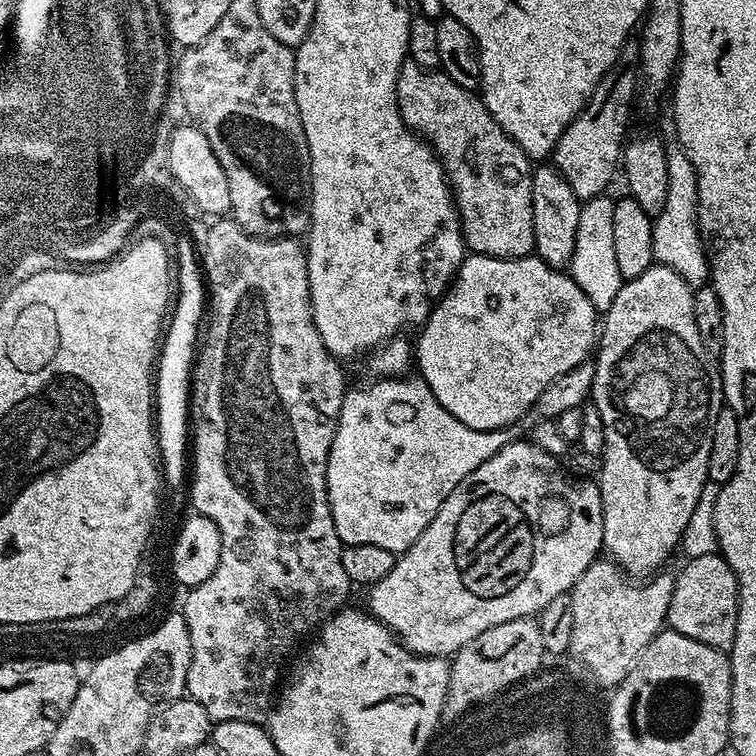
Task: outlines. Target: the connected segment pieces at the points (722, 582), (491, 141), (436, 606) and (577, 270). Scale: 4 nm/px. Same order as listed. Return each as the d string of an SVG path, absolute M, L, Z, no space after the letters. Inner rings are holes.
M712 552L694 557L680 573L675 573L666 624L671 631L694 638L694 642L728 650L732 647L738 626L740 583L724 557Z
M405 59L396 83L396 101L404 125L431 144L433 152L439 156L444 166L448 184L456 198L456 210L460 214L460 229L464 231L465 245L473 253L498 259L522 259L533 255L535 236L531 178L534 168L530 157L506 135L498 122L494 122L483 99L476 92L458 86L458 82L454 82L454 78L442 70L419 68L414 61Z
M513 439L511 444L507 444L498 454L494 454L492 460L484 463L484 467L479 472L471 472L465 480L458 482L458 486L454 486L451 497L445 498L442 502L440 512L434 514L434 518L424 527L424 533L397 559L394 570L390 570L386 578L382 578L367 589L367 611L371 612L377 620L382 621L387 628L392 629L396 639L417 656L431 656L435 653L437 656L448 658L462 646L466 646L470 638L478 638L482 630L490 630L490 626L499 626L502 622L510 622L514 618L523 616L535 617L544 609L546 602L554 602L554 598L569 595L578 578L582 578L582 574L601 555L604 547L604 507L599 483L592 481L591 484L588 480L572 481L560 469L561 461L557 457L551 456L534 442L525 440ZM464 496L468 500L473 500L473 504L469 506L468 512L460 513L456 509L456 504L462 503Z
M608 194L595 196L593 200L581 203L581 217L578 218L577 238L570 263L572 280L595 306L612 304L614 298L618 298L618 290L622 283L618 274L618 258L614 255L616 227L612 209L614 200L610 197Z

